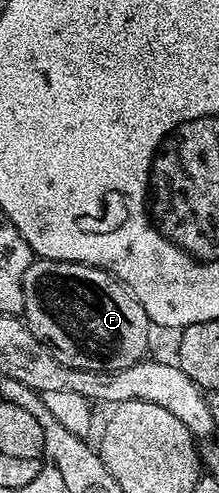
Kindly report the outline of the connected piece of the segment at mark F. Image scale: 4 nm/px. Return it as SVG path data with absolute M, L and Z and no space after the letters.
M42 258L32 259L29 270L25 270L25 278L23 279L23 311L22 319L25 321L27 328L35 337L47 347L53 354L53 358L57 358L57 362L61 362L70 368L77 370L97 370L98 372L112 372L113 370L121 370L125 366L133 366L138 360L144 359L148 355L147 343L151 340L151 331L153 325L151 319L145 314L145 310L141 306L141 302L131 295L130 291L124 285L120 284L111 273L94 268L88 264L74 264L68 260L44 260Z

